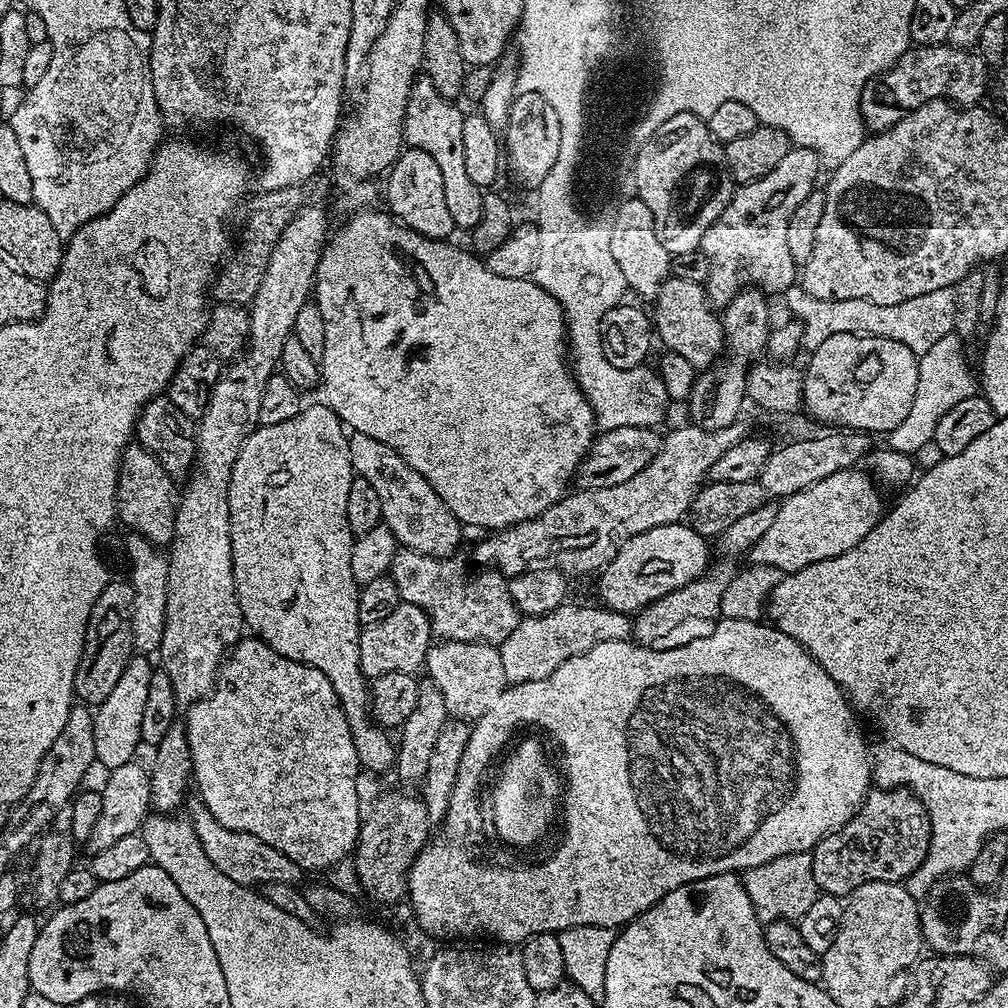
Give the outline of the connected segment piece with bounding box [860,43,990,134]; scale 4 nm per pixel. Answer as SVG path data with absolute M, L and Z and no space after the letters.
M935 44L934 46L909 47L907 52L901 52L898 62L875 80L869 82L860 95L860 116L864 127L869 133L885 132L905 116L931 100L946 100L957 106L976 106L981 103L984 91L988 88L989 65L984 63L984 57L966 48L954 48L951 44Z

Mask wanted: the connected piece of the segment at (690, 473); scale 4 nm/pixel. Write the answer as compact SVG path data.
M737 422L725 428L676 428L669 436L665 435L660 442L658 454L646 466L646 470L638 470L634 478L626 478L626 482L618 482L618 486L609 488L582 488L569 491L557 504L542 510L529 520L511 524L509 528L493 531L480 545L472 556L489 569L498 571L506 578L511 578L528 571L529 568L541 562L551 561L565 576L575 578L584 576L587 572L599 573L618 554L620 547L634 534L642 534L646 530L654 530L654 526L679 524L689 515L692 499L705 483L710 466L730 450L739 440L745 439L743 423Z

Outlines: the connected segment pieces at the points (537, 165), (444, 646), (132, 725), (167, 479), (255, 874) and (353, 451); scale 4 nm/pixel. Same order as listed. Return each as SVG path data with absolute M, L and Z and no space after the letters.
M521 92L512 97L508 123L502 129L502 144L506 149L507 167L508 164L512 167L512 172L522 187L535 190L542 182L542 178L546 178L546 174L550 174L550 166L554 166L554 162L558 162L561 142L562 130L558 126L558 114L554 114L554 106L550 106L550 102L546 102L546 98L542 98L542 94Z
M442 640L433 643L424 659L424 668L428 672L427 679L442 694L449 717L457 720L475 722L494 706L494 698L506 690L500 649L495 644L482 644L479 640Z
M136 654L129 660L126 670L122 670L122 678L110 690L110 698L106 702L95 705L92 721L94 722L94 754L96 764L111 770L118 766L126 766L137 759L136 747L141 747L142 713L146 707L146 697L150 690L150 678L154 671L147 655Z
M138 442L129 443L120 453L120 473L116 483L116 507L119 523L124 523L132 532L137 532L141 541L153 546L171 545L174 534L174 518L178 503L178 484Z
M199 798L189 799L186 804L187 808L187 819L192 822L198 842L202 842L202 850L206 850L206 858L210 858L210 862L214 862L214 866L218 866L218 870L222 870L222 874L226 874L226 878L249 886L259 886L268 882L292 885L301 883L302 869L294 862L290 862L290 858L286 858L286 854L274 850L274 846L266 846L266 842L262 842L262 838L254 838L254 834L246 834L222 826L222 822L218 822L218 818L214 818L214 814L210 814L208 807Z
M352 432L349 437L346 447L350 454L353 473L366 478L366 482L374 486L378 498L382 498L382 522L394 534L397 545L418 550L427 556L451 557L455 553L452 551L460 544L462 525L458 517L446 506L446 502L438 498L434 486L430 486L430 482L422 478L422 474L418 474L418 470L414 470L414 466L410 466L406 458L402 458L402 454L398 454L398 450L386 446L386 442L378 442L378 438L370 438L370 434L365 432Z

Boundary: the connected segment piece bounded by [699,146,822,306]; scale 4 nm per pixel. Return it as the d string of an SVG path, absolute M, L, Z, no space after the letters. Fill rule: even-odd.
M789 147L786 158L770 170L762 178L758 178L749 184L741 184L732 193L732 201L718 214L718 218L706 230L702 238L699 249L706 254L708 263L708 283L706 291L708 300L714 306L723 306L743 292L745 288L759 288L765 293L784 294L789 287L795 285L798 280L798 265L794 262L794 257L790 254L790 249L786 242L786 233L790 227L790 218L794 215L794 210L806 199L806 194L810 194L817 187L816 171L822 168L822 161L811 148Z

